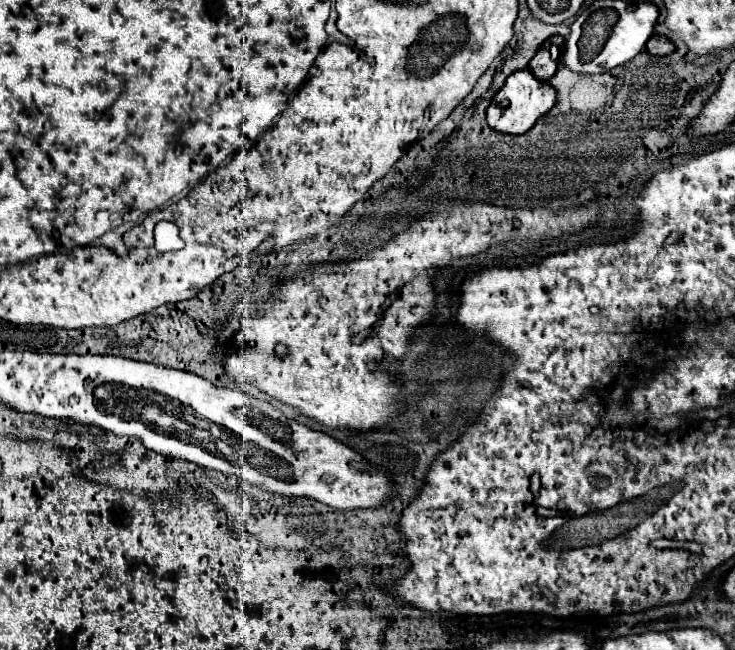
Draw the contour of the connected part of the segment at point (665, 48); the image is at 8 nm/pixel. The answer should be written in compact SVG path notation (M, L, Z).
M652 35L650 41L646 43L646 49L650 55L670 55L676 51L674 43L664 35Z

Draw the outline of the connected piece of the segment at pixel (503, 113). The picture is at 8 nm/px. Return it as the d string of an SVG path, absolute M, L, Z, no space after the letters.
M522 69L522 71L512 73L506 79L504 87L496 93L496 97L494 97L496 105L488 107L486 121L492 129L496 129L500 133L520 135L520 133L530 131L534 127L534 123L554 107L554 101L556 101L554 87L550 83L540 83L540 79L534 79L534 75L528 69Z

